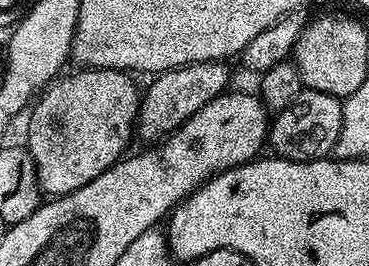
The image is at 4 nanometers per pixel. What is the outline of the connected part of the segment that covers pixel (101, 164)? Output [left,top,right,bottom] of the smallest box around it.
[25,68,141,198]

